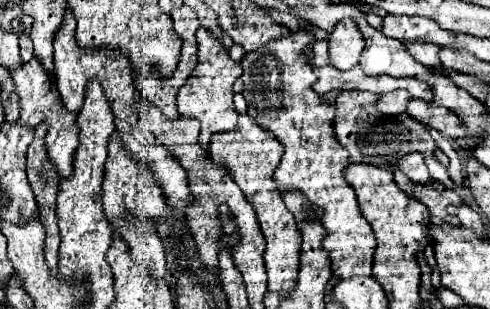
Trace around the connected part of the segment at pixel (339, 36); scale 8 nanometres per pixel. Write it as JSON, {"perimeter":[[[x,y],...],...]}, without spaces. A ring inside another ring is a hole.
{"perimeter":[[[352,20],[340,22],[328,38],[330,44],[330,66],[336,70],[350,70],[358,64],[364,50],[364,38]]]}

